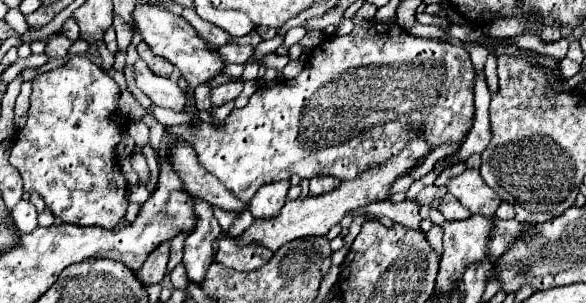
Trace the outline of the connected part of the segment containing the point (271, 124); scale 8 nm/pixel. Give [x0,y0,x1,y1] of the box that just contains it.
[167,20,475,202]

